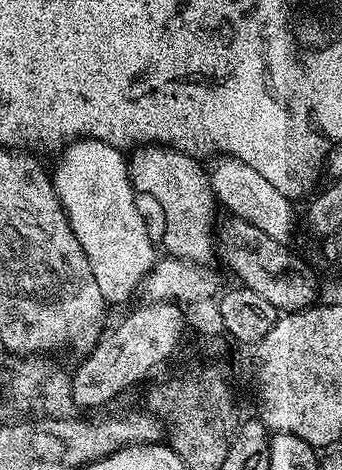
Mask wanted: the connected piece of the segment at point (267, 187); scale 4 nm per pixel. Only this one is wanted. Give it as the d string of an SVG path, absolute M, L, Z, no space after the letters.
M229 156L219 159L214 167L209 167L208 173L214 196L224 207L225 213L260 228L260 232L272 236L272 240L289 243L294 234L295 203L285 198L270 181L264 180L264 176L260 176L252 164Z

